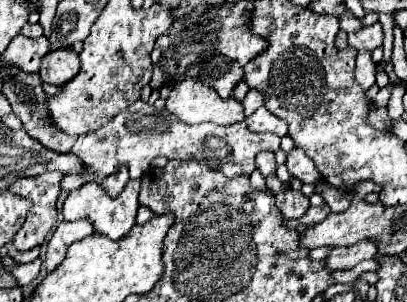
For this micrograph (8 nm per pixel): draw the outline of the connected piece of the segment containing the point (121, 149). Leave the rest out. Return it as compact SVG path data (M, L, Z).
M139 100L131 108L117 114L109 124L95 132L81 134L71 150L71 154L81 162L81 174L65 174L61 180L61 192L69 194L71 190L81 188L85 182L103 182L109 174L113 174L121 164L129 166L131 178L139 180L153 158L165 156L169 160L195 160L205 162L207 166L223 170L225 176L235 174L251 174L255 166L255 156L261 150L275 152L279 148L281 138L275 134L255 134L243 122L231 126L217 126L217 124L185 124L177 122L165 108L157 110L153 104Z

